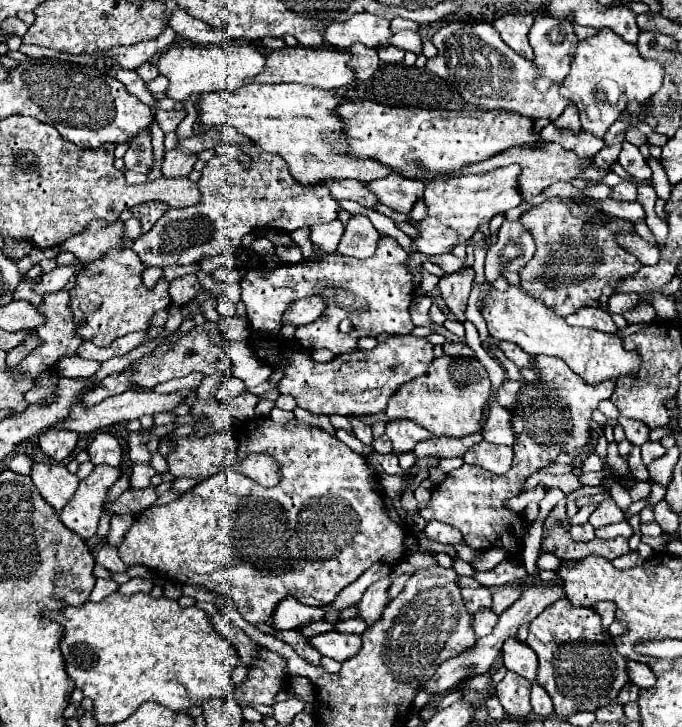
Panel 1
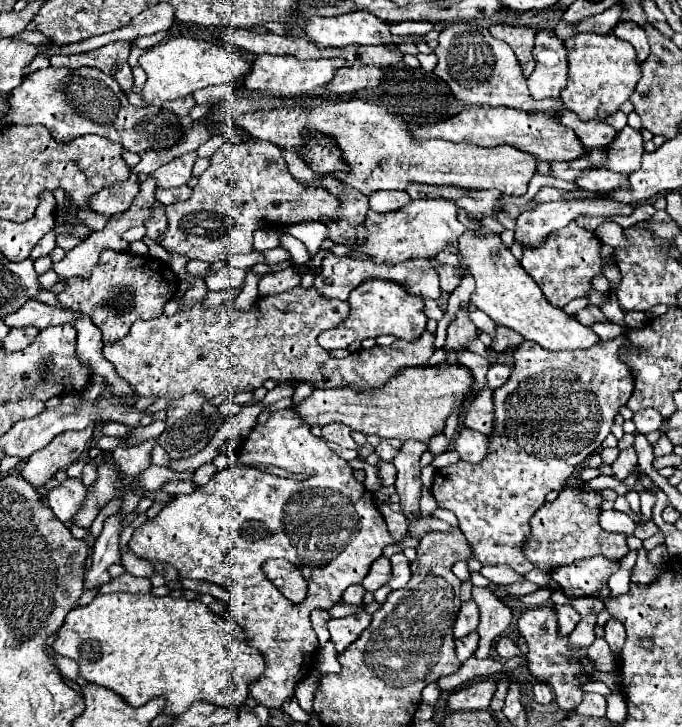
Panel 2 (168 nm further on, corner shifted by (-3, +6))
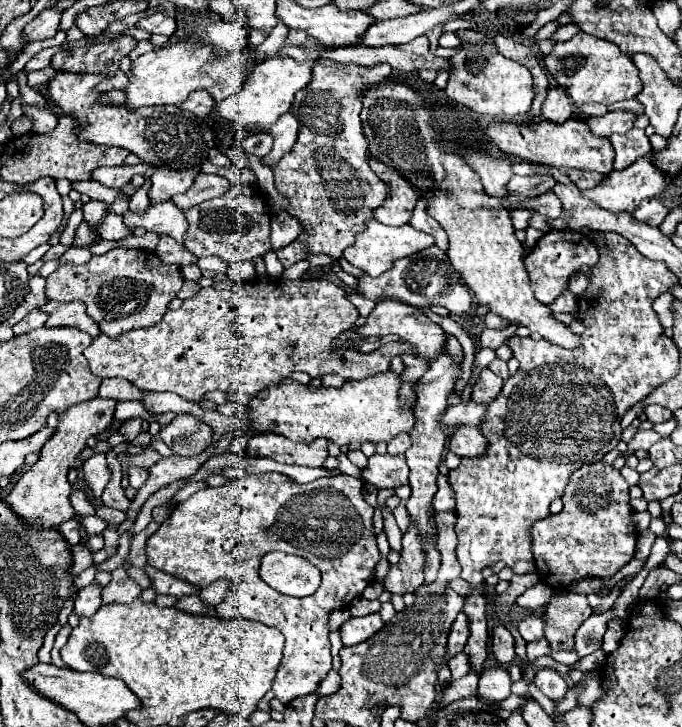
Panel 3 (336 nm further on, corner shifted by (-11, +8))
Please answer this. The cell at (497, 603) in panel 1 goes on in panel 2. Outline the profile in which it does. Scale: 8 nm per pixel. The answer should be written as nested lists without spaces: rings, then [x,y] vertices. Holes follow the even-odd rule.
[[[473,587],[473,601],[479,603],[479,609],[481,609],[481,623],[477,627],[481,639],[479,639],[479,649],[475,651],[475,657],[483,659],[483,657],[489,657],[493,641],[509,627],[513,619],[513,609],[485,587]]]

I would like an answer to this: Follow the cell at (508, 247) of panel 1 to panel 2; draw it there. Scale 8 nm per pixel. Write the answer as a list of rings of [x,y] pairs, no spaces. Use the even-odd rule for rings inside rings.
[[[579,199],[579,201],[551,201],[551,203],[543,203],[537,205],[531,211],[523,211],[515,223],[515,241],[521,243],[521,247],[539,247],[545,243],[547,235],[555,229],[561,229],[565,225],[569,225],[573,219],[577,219],[579,215],[595,215],[595,217],[613,217],[613,215],[629,215],[633,211],[633,205],[627,203],[619,203],[613,199]]]

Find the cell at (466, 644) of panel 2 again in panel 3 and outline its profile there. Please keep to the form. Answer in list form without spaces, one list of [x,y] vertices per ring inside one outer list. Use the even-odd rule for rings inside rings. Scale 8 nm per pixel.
[[[459,653],[453,659],[449,659],[449,669],[451,669],[451,679],[465,677],[469,673],[469,659],[467,659],[467,655]]]

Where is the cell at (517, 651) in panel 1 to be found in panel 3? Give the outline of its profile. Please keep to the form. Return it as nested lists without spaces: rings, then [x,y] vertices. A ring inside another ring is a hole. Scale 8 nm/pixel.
[[[497,625],[493,629],[491,651],[493,651],[493,655],[495,655],[495,659],[499,663],[511,663],[515,659],[515,643],[513,643],[513,637],[511,637],[511,633],[503,625]]]

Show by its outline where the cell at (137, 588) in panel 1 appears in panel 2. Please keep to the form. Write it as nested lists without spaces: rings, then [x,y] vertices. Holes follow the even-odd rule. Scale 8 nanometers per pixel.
[[[123,573],[117,579],[111,579],[107,585],[101,587],[103,593],[113,593],[113,591],[125,591],[125,593],[149,593],[151,591],[151,581],[147,577],[135,577],[131,573]]]

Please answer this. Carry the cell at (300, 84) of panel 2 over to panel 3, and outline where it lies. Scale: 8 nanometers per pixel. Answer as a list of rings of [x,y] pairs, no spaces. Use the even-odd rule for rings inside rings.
[[[269,57],[263,63],[255,65],[253,73],[239,87],[237,93],[215,103],[215,111],[223,119],[227,119],[239,127],[249,128],[253,125],[261,125],[267,129],[269,125],[273,125],[279,119],[279,115],[289,111],[295,93],[309,85],[311,69],[313,69],[313,61],[297,63],[291,57]]]

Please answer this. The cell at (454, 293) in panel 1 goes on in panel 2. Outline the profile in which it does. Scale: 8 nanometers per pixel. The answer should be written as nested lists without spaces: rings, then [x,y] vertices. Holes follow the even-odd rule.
[[[459,307],[455,319],[451,321],[451,325],[449,325],[449,329],[447,329],[445,349],[449,351],[449,357],[447,357],[445,363],[449,363],[449,365],[457,363],[455,351],[467,347],[467,341],[471,341],[471,339],[475,339],[475,337],[477,337],[477,329],[475,329],[475,325],[473,325],[471,319],[469,319],[467,307]]]

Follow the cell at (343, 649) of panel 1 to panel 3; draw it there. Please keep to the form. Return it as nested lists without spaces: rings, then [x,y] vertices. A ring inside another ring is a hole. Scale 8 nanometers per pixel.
[[[371,613],[371,615],[365,615],[365,617],[351,617],[341,627],[343,645],[363,643],[369,637],[373,637],[383,625],[385,625],[385,621],[381,619],[379,613]]]

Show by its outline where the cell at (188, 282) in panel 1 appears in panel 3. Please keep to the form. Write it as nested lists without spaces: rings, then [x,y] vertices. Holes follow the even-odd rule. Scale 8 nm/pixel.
[[[161,235],[161,241],[155,249],[155,253],[159,255],[159,259],[163,263],[169,263],[169,265],[179,265],[179,267],[185,267],[185,265],[191,265],[191,263],[197,263],[197,257],[193,253],[189,253],[183,243],[171,239],[169,235]]]

